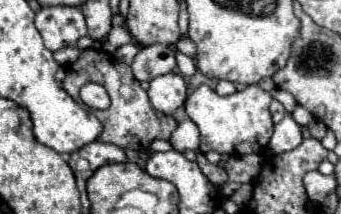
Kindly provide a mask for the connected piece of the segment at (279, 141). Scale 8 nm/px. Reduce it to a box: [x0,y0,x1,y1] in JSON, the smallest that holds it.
[269,113,303,155]

